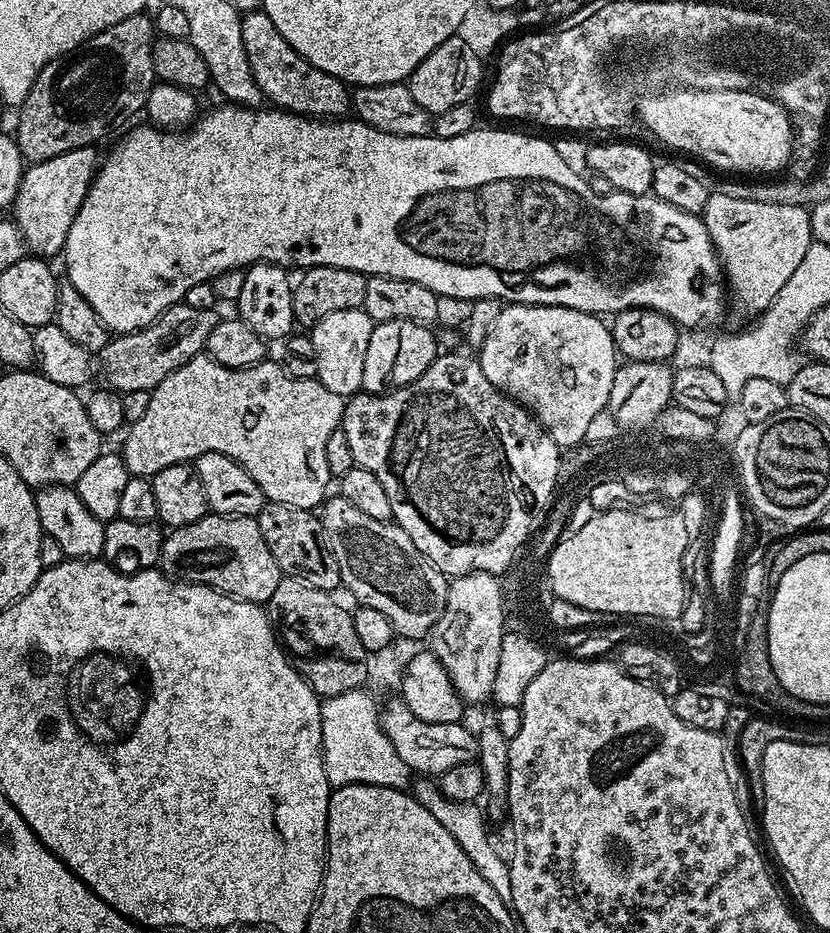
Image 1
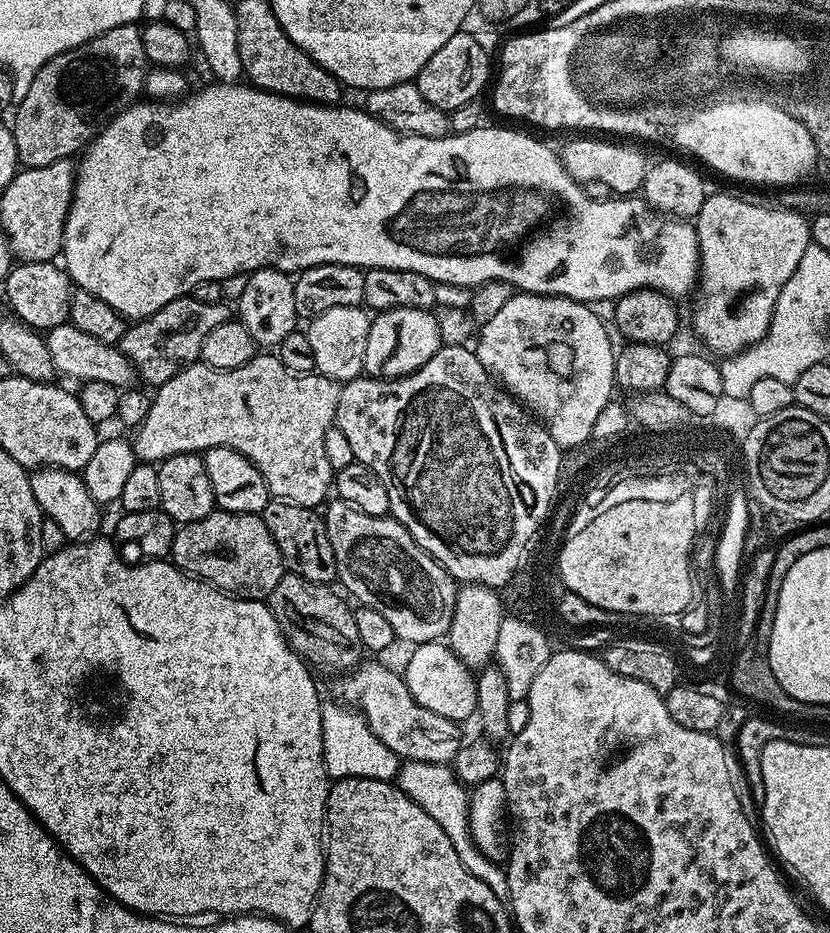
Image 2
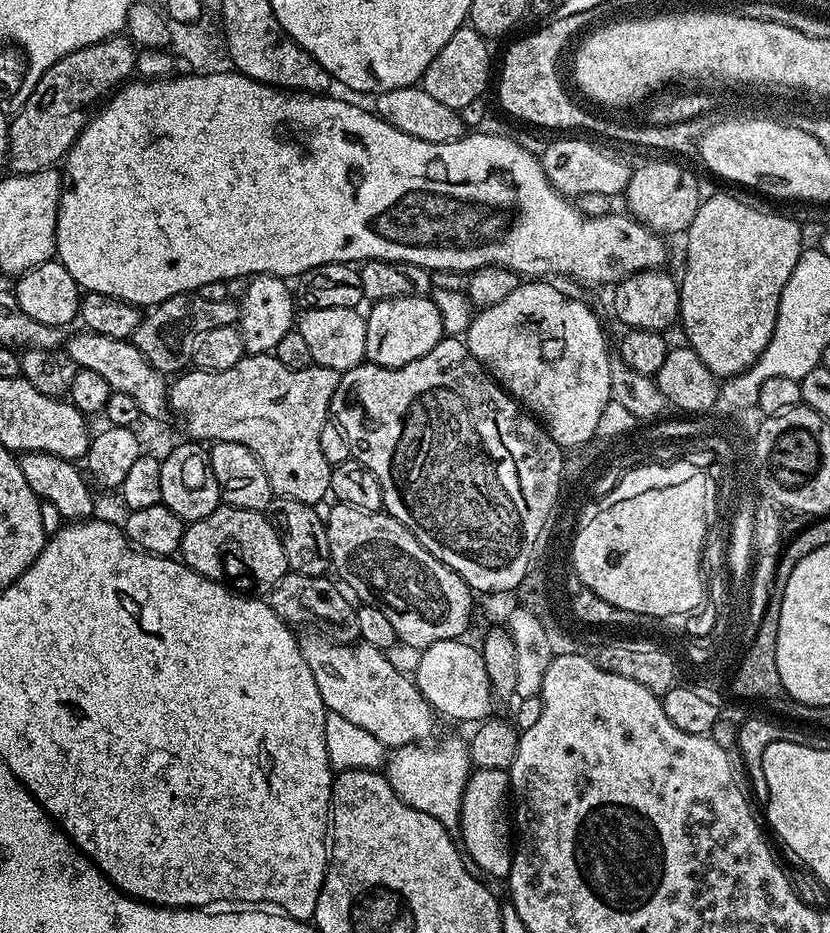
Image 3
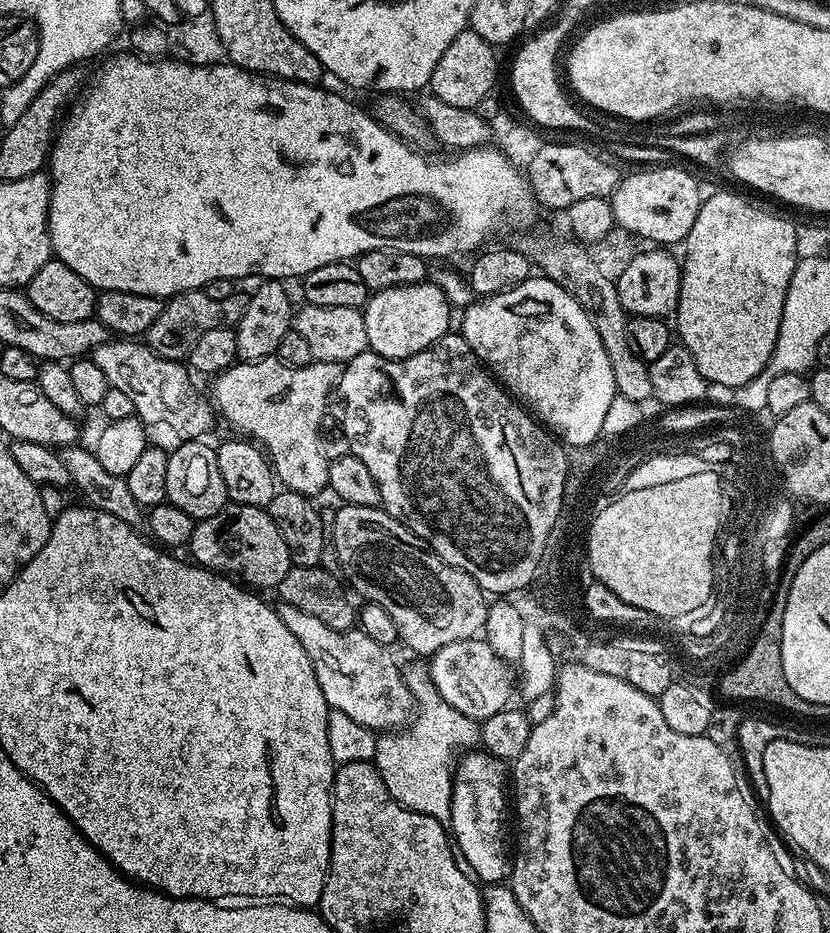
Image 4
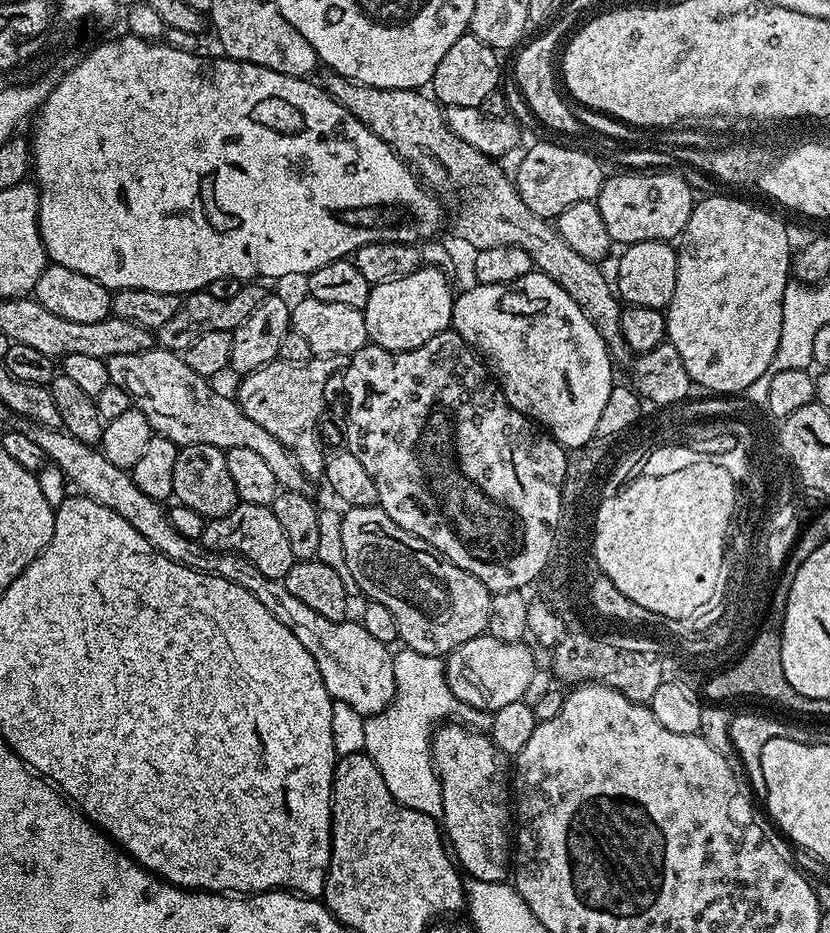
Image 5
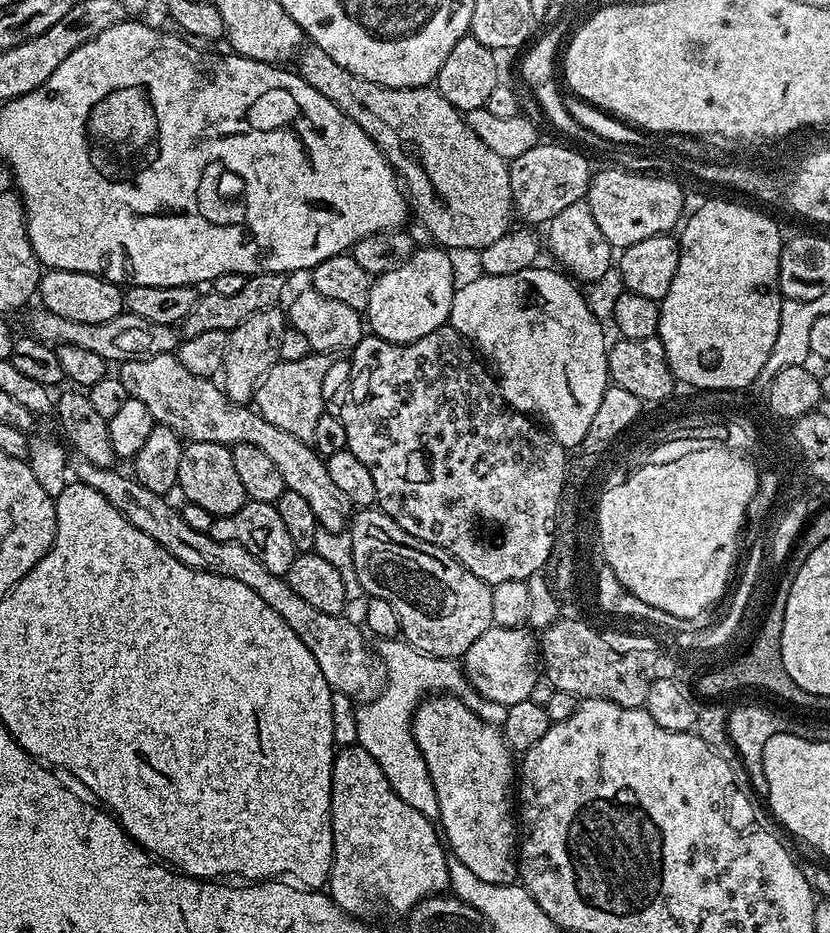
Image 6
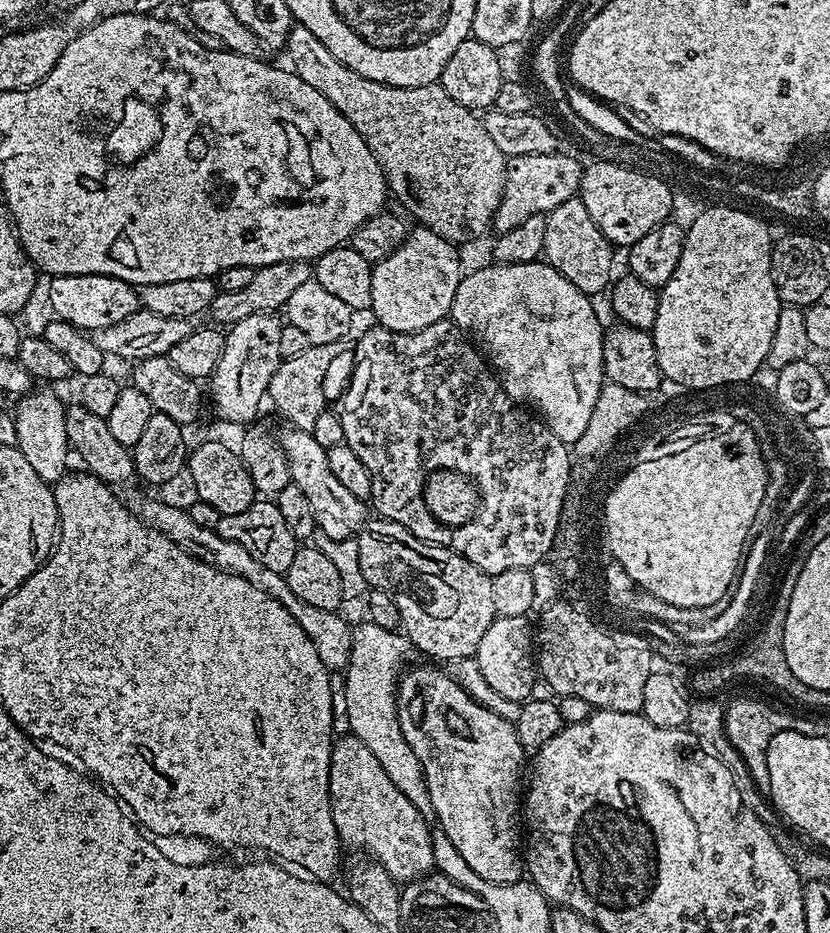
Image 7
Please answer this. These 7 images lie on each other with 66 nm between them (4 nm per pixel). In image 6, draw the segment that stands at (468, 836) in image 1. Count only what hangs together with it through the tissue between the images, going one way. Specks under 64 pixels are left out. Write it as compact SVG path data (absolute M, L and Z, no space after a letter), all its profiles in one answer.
M403 638L379 641L378 655L383 663L386 679L383 688L372 700L357 707L356 743L366 750L366 754L370 754L370 758L374 758L374 762L378 762L378 766L382 766L386 782L390 782L394 794L398 794L398 798L402 798L406 806L414 806L414 810L418 810L418 814L422 814L427 820L439 821L438 794L434 794L434 782L426 770L426 762L412 733L412 716L416 707L429 694L459 696L467 708L475 710L478 718L502 726L506 722L508 706L482 696L479 690L472 687L464 668L455 659L428 656L413 648Z

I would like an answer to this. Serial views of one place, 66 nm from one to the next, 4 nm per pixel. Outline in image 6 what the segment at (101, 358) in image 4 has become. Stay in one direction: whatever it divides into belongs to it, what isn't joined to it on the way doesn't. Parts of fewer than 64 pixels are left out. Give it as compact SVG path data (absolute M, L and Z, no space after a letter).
M173 353L154 355L148 359L123 361L118 375L131 399L143 402L150 410L153 421L170 426L185 441L214 442L215 444L249 444L258 446L270 462L282 474L282 482L287 491L298 494L314 510L314 518L326 530L345 531L354 505L334 486L330 479L325 457L318 455L311 443L286 434L279 426L266 422L260 413L243 404L229 400L223 387L215 379L195 376L186 370Z

